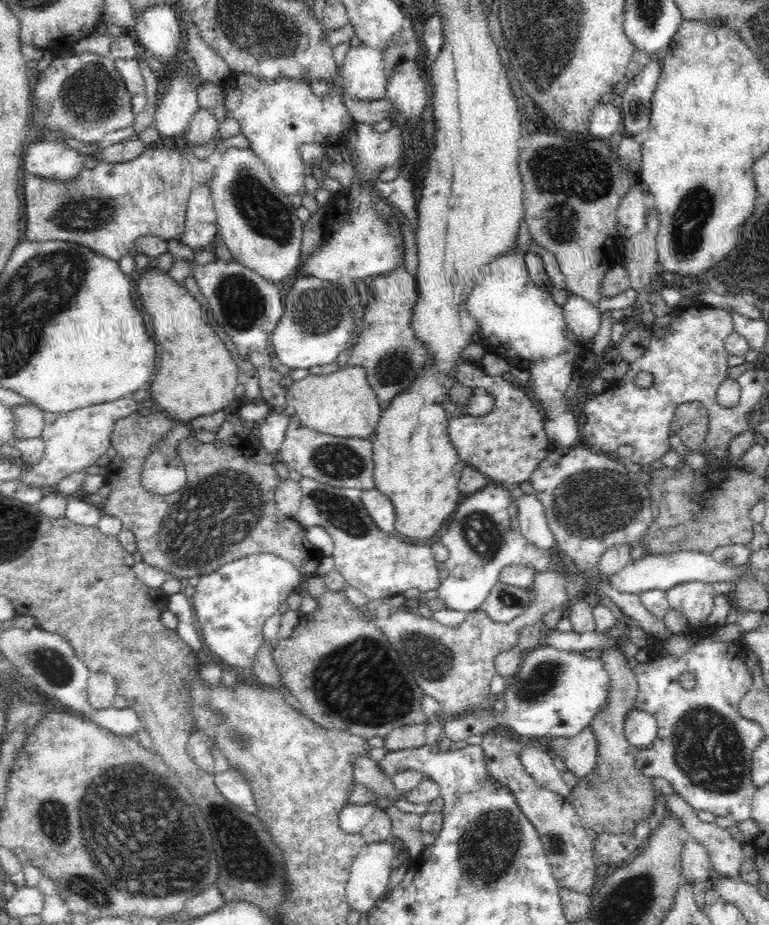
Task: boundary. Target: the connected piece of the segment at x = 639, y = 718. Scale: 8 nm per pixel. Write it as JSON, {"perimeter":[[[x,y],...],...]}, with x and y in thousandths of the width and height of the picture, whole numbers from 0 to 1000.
{"perimeter":[[[824,764],[814,776],[811,790],[822,806],[828,811],[840,811],[853,798],[856,783],[845,772],[832,770]]]}

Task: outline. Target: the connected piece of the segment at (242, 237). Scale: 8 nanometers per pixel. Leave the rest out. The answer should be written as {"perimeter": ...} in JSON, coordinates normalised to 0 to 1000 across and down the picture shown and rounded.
{"perimeter":[[[294,160],[287,176],[278,182],[273,210],[282,229],[283,253],[306,284],[364,307],[390,296],[393,238],[385,232],[378,213],[362,205],[345,175],[324,160]]]}

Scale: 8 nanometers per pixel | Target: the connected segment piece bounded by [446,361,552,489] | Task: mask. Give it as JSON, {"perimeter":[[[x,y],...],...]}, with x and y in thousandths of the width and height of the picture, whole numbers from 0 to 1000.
{"perimeter":[[[605,390],[596,395],[596,398],[593,398],[593,413],[612,421],[627,419],[642,429],[640,443],[629,450],[583,450],[585,454],[580,454],[580,469],[583,469],[585,479],[590,481],[590,486],[596,488],[596,495],[624,509],[637,521],[644,523],[653,523],[659,526],[663,526],[663,523],[671,523],[671,525],[666,525],[670,529],[678,521],[687,520],[689,512],[700,506],[700,502],[705,499],[705,495],[718,483],[706,463],[705,440],[697,437],[681,422],[666,419],[659,406],[645,408],[632,404],[624,392]]]}

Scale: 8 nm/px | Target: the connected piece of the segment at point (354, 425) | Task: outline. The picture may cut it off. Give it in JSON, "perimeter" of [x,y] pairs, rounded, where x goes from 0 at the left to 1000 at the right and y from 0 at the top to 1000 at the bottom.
{"perimeter":[[[450,395],[427,405],[402,404],[372,424],[372,437],[382,439],[398,463],[440,474],[481,474],[497,445],[488,423],[477,414],[476,400],[466,396]]]}

